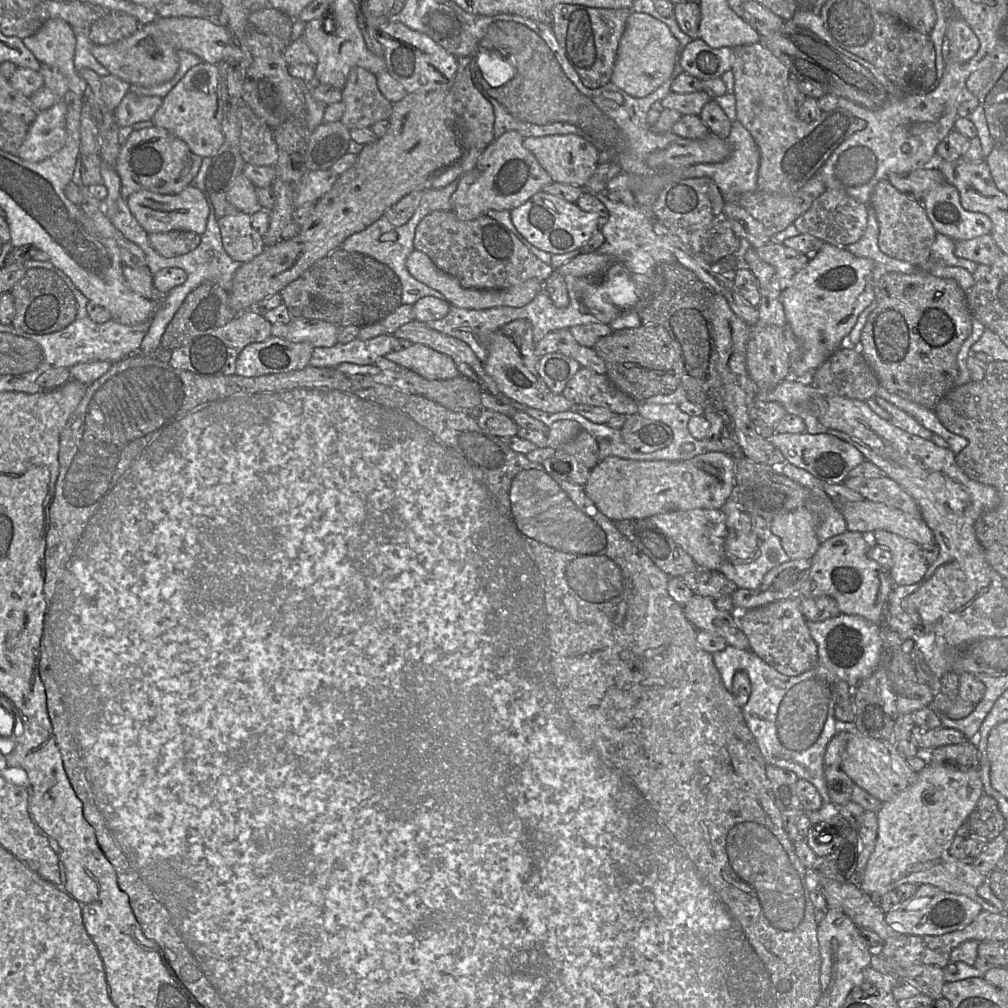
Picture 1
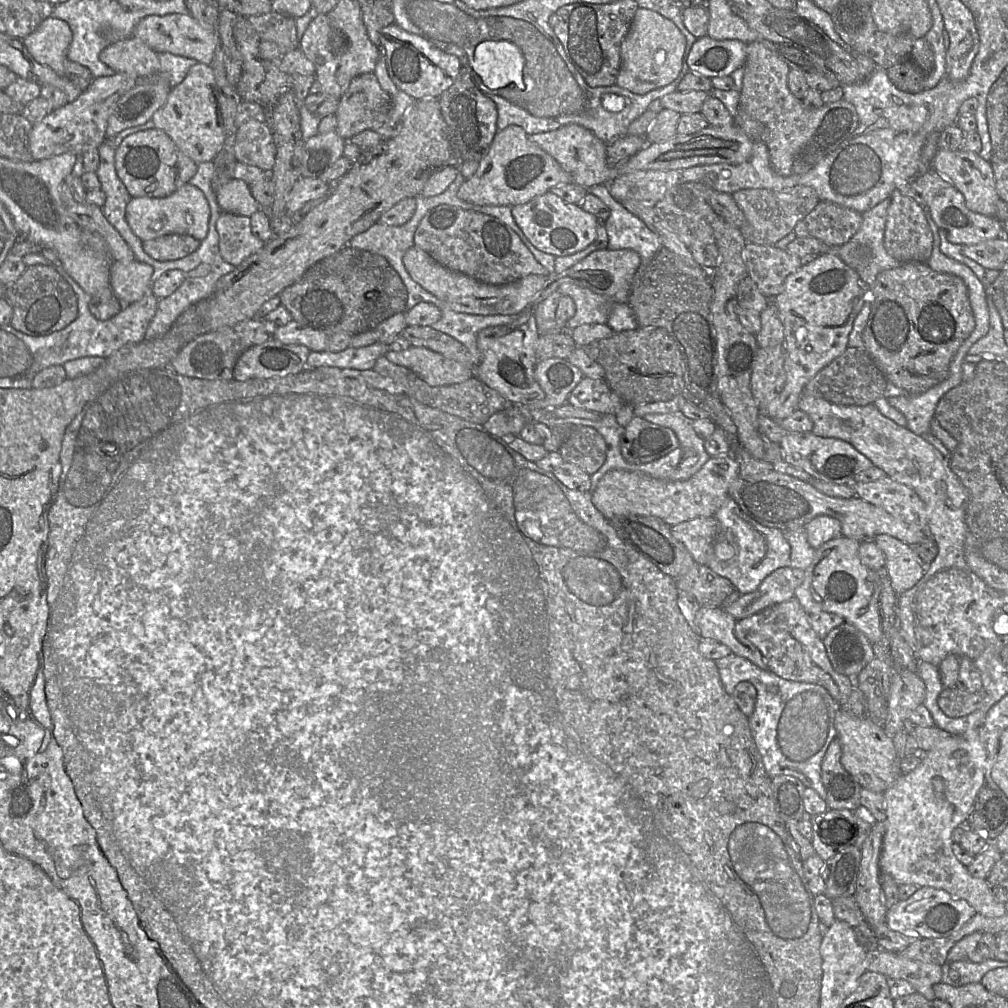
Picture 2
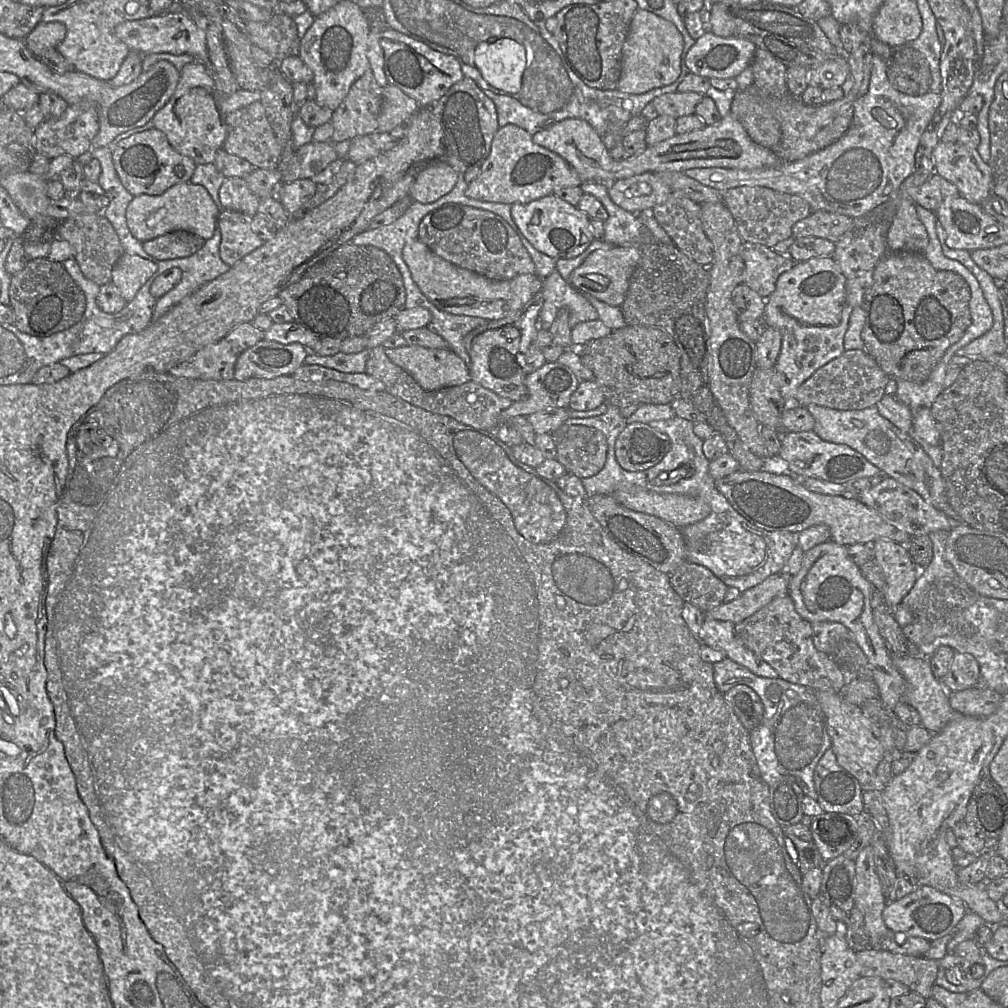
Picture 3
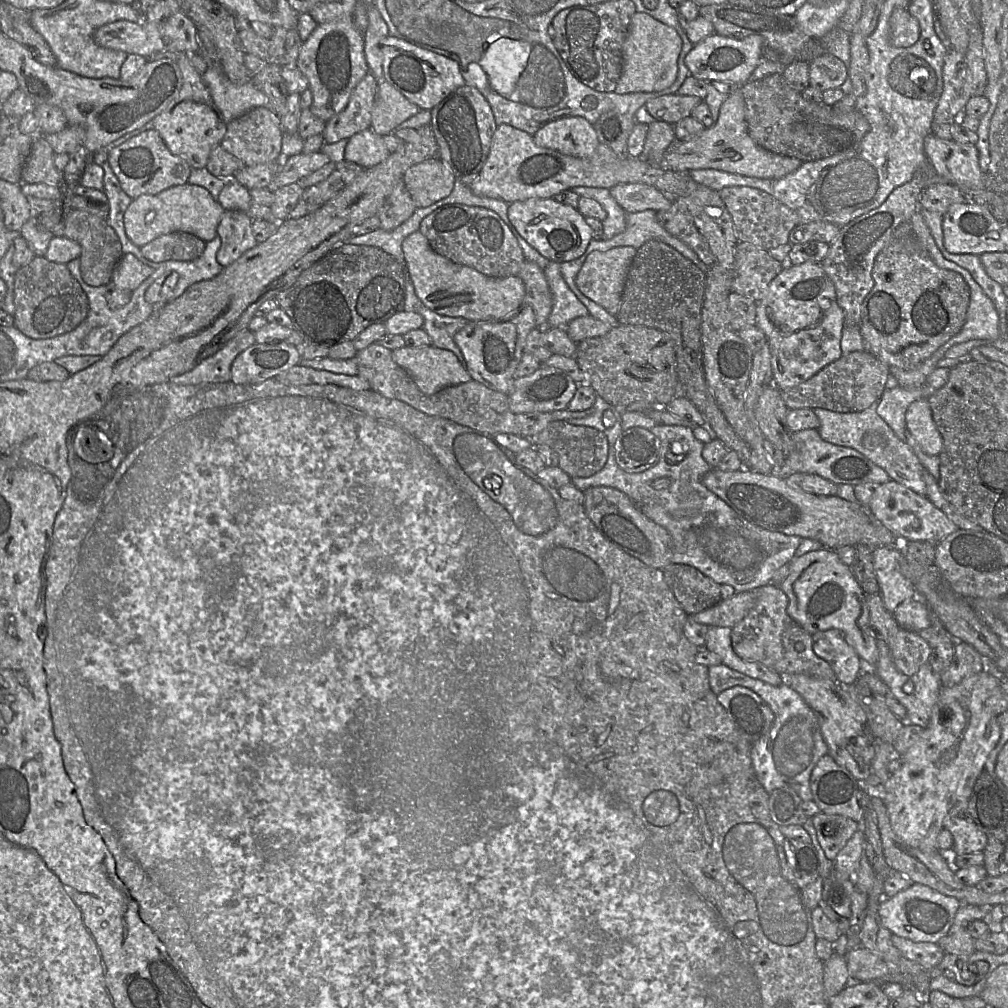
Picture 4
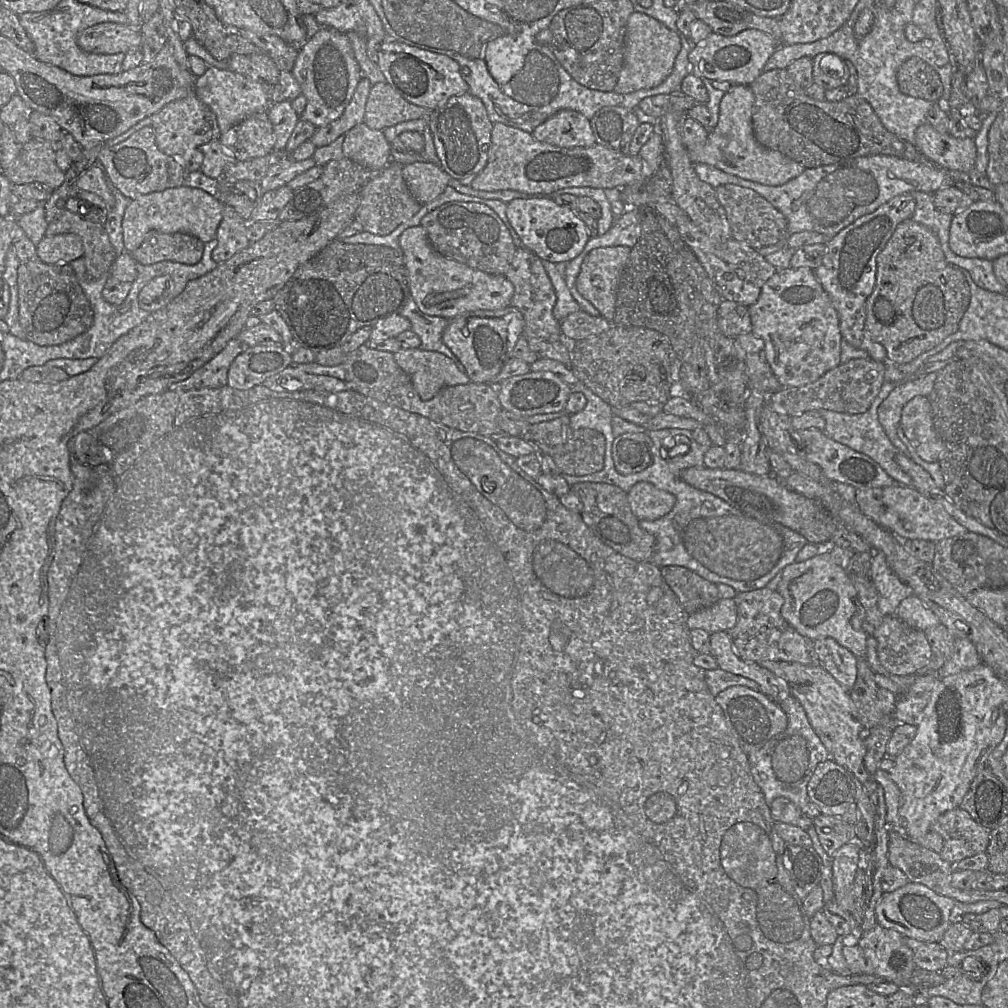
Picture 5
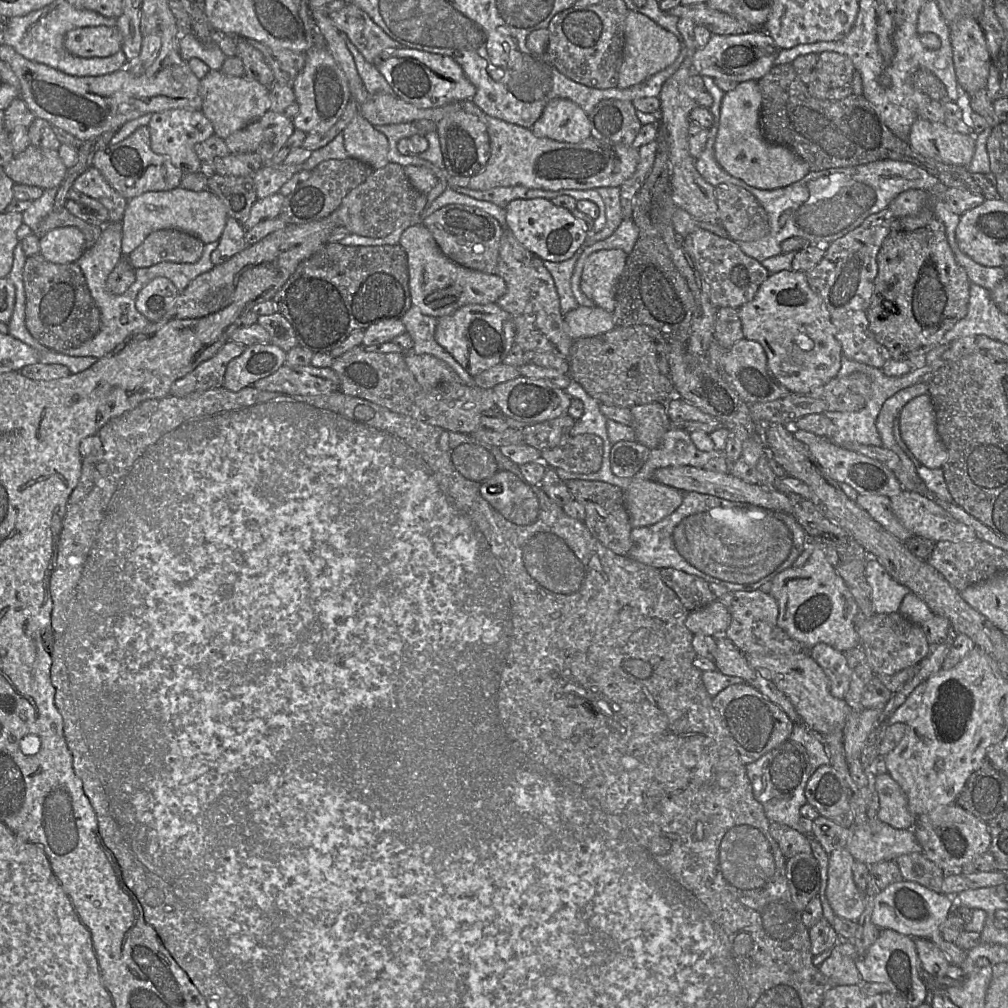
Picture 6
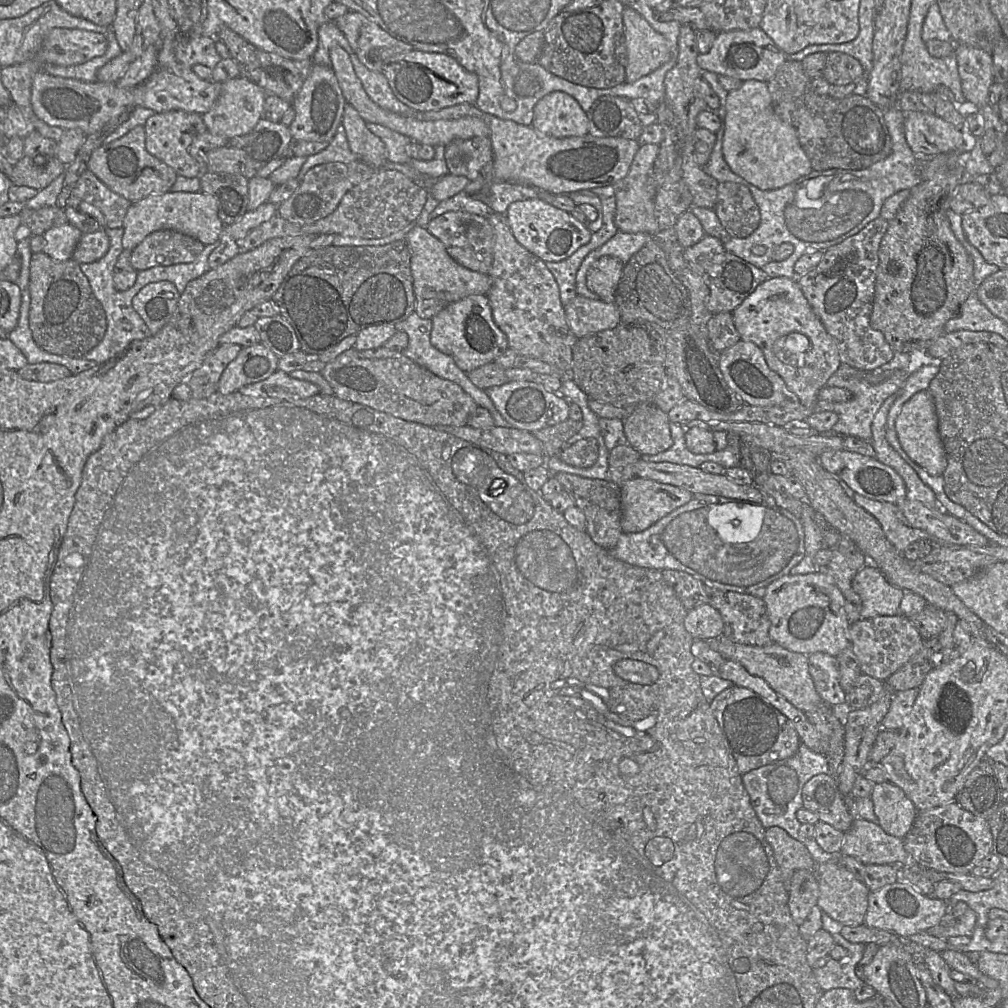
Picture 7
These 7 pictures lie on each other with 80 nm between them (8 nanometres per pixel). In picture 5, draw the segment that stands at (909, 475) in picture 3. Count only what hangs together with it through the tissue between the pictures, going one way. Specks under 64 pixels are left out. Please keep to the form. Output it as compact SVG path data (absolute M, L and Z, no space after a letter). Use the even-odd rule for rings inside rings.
M885 381L873 400L870 408L861 414L839 413L831 410L815 410L825 420L824 433L834 441L844 444L851 449L863 453L878 463L881 468L891 477L897 484L912 486L911 477L904 472L895 461L895 456L899 450L891 443L887 437L882 425L878 419L878 408L890 392L897 386L897 382Z

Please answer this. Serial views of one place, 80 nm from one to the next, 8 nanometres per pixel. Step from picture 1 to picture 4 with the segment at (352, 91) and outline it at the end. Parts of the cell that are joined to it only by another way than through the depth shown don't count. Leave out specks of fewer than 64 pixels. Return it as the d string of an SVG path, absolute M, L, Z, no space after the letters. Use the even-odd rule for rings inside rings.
M369 71L354 88L347 106L326 122L322 133L326 144L349 139L358 132L371 129L377 88L378 80Z

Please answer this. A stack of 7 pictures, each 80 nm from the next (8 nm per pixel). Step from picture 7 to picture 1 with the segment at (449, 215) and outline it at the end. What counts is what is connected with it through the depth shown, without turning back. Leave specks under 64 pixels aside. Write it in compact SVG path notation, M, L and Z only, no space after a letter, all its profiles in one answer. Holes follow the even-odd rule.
M451 210L431 212L416 228L414 248L425 253L464 288L502 290L535 278L543 283L544 290L544 282L554 271L551 265L531 253L513 232L488 215L462 221Z

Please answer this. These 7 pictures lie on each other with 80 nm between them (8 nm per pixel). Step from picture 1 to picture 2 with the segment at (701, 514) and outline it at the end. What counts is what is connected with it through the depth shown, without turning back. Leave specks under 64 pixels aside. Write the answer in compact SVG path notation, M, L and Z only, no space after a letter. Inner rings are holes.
M714 516L697 517L671 526L672 535L689 551L697 564L707 564L716 539L718 522Z

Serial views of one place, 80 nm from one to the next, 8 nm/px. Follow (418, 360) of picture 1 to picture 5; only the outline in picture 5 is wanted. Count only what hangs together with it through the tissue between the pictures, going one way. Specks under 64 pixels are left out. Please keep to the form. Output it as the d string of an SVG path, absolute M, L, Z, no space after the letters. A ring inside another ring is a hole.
M401 348L393 355L423 400L432 399L442 388L471 381L466 372L461 372L453 360L440 352Z

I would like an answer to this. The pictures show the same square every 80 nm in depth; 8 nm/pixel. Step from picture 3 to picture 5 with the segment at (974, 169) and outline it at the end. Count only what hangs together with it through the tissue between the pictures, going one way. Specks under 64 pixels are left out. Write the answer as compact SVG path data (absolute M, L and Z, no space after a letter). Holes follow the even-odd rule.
M924 123L915 132L914 146L937 167L964 173L974 170L977 157L974 139L941 134Z

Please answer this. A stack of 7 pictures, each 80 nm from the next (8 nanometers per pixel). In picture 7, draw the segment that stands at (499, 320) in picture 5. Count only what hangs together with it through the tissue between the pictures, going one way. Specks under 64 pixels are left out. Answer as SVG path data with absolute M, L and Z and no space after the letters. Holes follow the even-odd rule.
M471 295L451 303L432 318L431 344L453 358L457 366L468 373L480 366L493 362L508 348L506 334L496 325L487 295Z

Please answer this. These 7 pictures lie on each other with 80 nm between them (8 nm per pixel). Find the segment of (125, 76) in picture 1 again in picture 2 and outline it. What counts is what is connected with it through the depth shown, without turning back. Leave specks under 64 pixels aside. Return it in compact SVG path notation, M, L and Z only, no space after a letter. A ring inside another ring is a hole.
M135 36L109 45L99 58L116 73L138 78L152 76L160 69L159 53Z

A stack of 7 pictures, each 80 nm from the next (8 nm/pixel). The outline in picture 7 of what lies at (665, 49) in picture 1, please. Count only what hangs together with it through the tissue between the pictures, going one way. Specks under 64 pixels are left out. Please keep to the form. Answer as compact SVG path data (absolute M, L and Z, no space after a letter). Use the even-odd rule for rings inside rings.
M624 8L622 21L627 54L625 82L632 83L668 61L670 49L664 36L632 8Z

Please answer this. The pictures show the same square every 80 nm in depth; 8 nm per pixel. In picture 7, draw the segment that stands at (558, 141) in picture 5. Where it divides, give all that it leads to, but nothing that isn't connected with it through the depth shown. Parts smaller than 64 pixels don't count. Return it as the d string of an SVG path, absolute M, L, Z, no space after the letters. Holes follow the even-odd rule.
M551 92L534 106L531 126L555 138L584 136L588 134L588 117L573 97Z

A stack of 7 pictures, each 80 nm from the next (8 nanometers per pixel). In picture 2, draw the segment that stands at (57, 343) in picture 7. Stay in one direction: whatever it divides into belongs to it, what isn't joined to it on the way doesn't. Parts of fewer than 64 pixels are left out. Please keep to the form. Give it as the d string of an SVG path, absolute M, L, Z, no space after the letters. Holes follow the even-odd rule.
M32 265L10 286L5 297L13 308L9 325L30 336L44 336L62 330L78 317L78 297L69 283L49 265Z

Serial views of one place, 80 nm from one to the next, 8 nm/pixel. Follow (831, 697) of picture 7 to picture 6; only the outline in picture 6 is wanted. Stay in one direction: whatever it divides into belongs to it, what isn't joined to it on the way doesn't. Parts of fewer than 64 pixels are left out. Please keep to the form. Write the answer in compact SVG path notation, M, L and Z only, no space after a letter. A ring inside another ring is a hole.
M818 643L809 651L826 674L831 694L835 698L845 699L850 687L851 670L844 653L826 643Z

